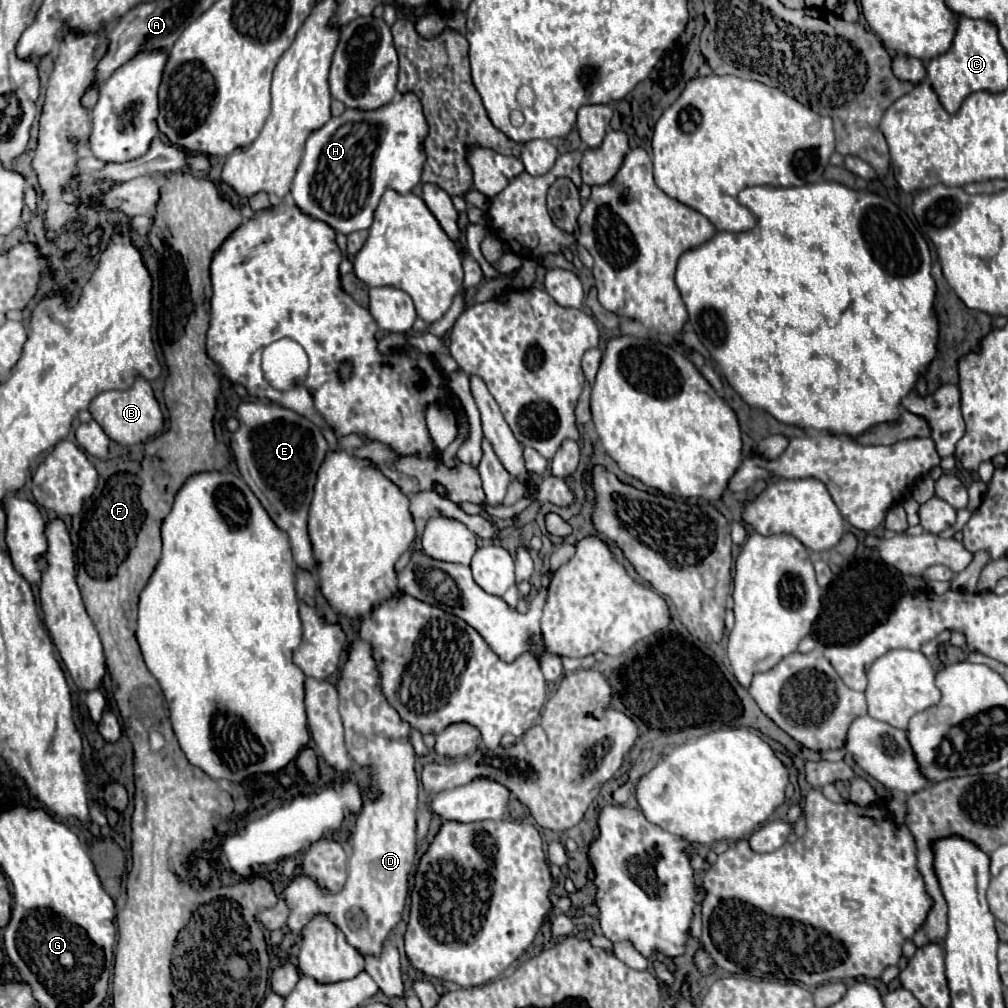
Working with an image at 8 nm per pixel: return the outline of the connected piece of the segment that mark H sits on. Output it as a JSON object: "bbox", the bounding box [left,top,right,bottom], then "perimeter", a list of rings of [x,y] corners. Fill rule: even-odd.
{"bbox":[291,91,429,235],"perimeter":[[[413,91],[379,109],[345,109],[339,117],[331,117],[309,135],[291,185],[295,205],[305,215],[327,223],[343,235],[369,229],[373,211],[385,189],[407,193],[419,183],[425,163],[423,139],[427,133],[429,125],[423,105]]]}

